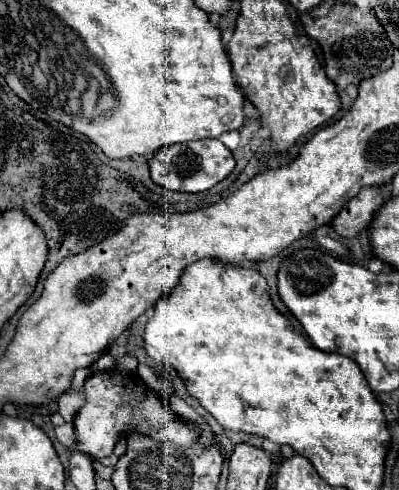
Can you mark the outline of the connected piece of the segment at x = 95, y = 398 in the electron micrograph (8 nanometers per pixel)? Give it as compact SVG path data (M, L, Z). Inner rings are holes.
M107 370L91 374L83 384L85 404L75 414L73 426L77 436L77 450L99 460L113 452L117 440L131 432L141 432L161 442L171 442L183 448L189 448L197 442L197 432L183 422L183 418L171 408L169 400L161 400L159 394L143 386L143 380L137 372Z

